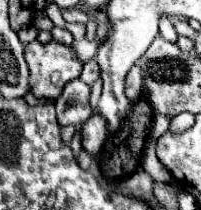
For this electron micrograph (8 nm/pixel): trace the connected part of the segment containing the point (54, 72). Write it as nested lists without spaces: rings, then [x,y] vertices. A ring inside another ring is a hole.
[[[33,40],[25,46],[25,60],[31,68],[31,88],[35,96],[57,98],[67,82],[79,78],[83,62],[71,46],[55,40],[41,44]]]

